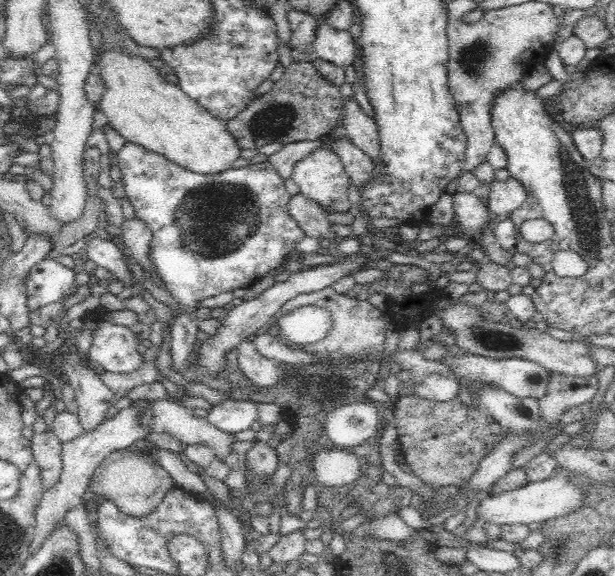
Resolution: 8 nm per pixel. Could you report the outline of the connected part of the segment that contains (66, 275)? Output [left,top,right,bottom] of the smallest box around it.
[26,259,74,313]

